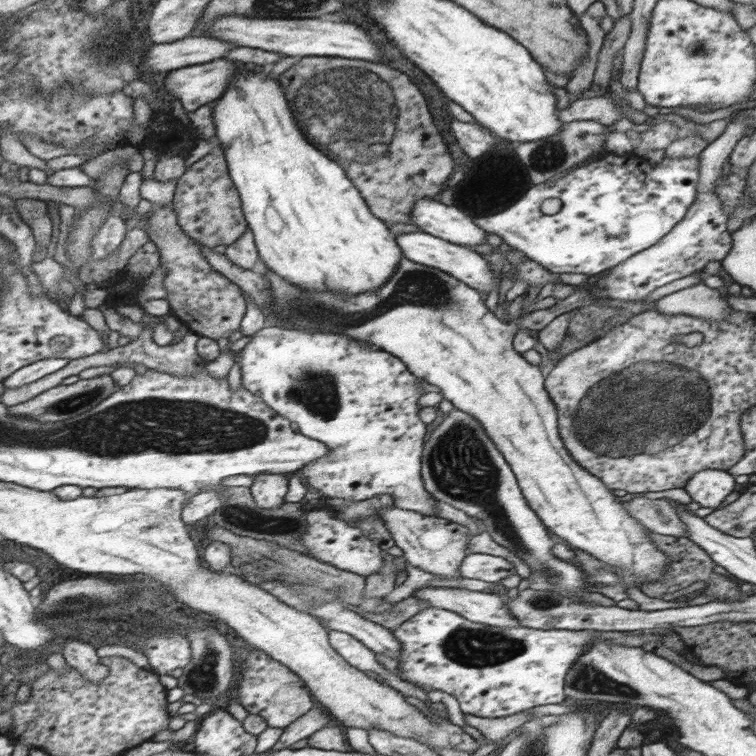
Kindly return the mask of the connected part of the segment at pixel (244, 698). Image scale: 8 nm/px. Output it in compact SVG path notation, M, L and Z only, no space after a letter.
M253 649L241 653L239 660L244 660L244 673L235 688L236 699L250 714L262 716L269 727L285 729L313 707L311 690L304 681L270 655Z

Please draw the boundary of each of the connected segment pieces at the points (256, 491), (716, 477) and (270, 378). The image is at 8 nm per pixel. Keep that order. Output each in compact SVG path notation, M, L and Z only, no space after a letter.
M256 474L250 490L258 508L268 511L279 510L285 504L288 480L280 474Z
M701 470L688 479L684 489L700 507L713 508L716 511L736 488L735 477L724 470Z
M266 326L262 330L258 330L256 334L252 334L251 337L252 340L240 352L243 388L256 394L262 402L281 417L287 418L290 422L296 422L299 434L322 442L330 450L328 455L324 455L302 468L301 474L306 478L308 484L319 490L323 498L340 498L348 502L364 501L377 498L381 494L389 494L397 508L410 510L426 517L439 517L437 500L425 489L421 473L421 456L427 425L420 420L420 406L416 404L416 401L426 393L426 382L420 382L418 378L414 377L398 357L394 357L382 349L364 348L358 344L357 340L350 340L346 335L336 336L336 334L320 334L300 330L300 328L286 329Z

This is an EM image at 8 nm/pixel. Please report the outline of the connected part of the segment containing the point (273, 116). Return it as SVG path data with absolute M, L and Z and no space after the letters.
M257 65L246 66L246 70L234 78L234 82L224 90L224 94L216 100L214 108L212 108L212 119L216 125L216 135L219 145L224 147L224 157L228 166L228 174L236 190L241 198L241 207L244 218L248 223L250 230L253 232L256 248L262 262L270 268L274 274L280 275L286 282L292 282L298 288L310 290L310 292L324 292L324 290L332 290L336 296L358 296L364 292L376 292L384 286L384 282L388 282L388 278L392 278L392 274L398 270L400 260L405 256L402 254L402 249L397 243L397 237L388 229L387 224L376 215L372 214L367 202L364 202L364 197L359 192L358 188L348 178L346 172L340 164L334 159L328 158L323 151L318 150L318 147L310 146L310 142L306 135L301 130L296 128L292 120L292 110L288 104L288 98L284 96L284 90L280 86L280 82L275 78L271 78L269 68L263 68Z

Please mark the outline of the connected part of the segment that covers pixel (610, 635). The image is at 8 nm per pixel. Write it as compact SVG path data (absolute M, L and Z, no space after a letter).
M432 606L416 613L392 633L401 643L397 668L403 680L424 690L448 692L457 698L463 713L484 718L510 716L534 706L567 701L564 680L568 670L598 640L642 648L662 640L662 635L652 631L623 633L486 626Z

